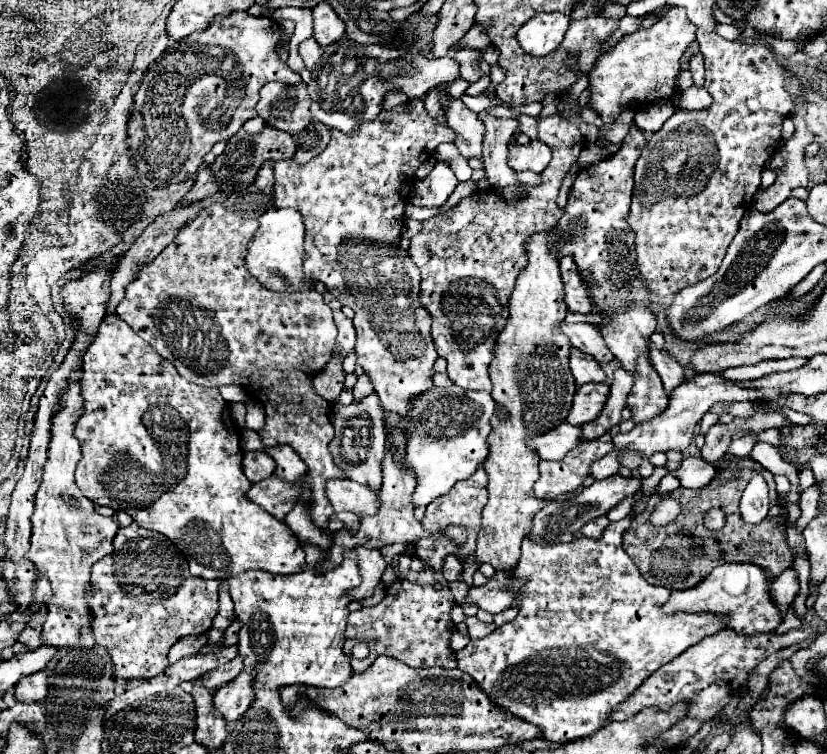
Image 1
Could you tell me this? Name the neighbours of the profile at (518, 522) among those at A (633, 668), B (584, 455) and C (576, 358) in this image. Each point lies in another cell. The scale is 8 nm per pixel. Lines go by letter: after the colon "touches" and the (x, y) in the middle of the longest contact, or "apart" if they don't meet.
A: touches (520, 553)
B: touches (535, 482)
C: touches (570, 369)

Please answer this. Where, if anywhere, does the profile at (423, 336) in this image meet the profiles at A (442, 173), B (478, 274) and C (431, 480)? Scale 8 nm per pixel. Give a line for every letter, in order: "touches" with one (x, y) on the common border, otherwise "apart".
A: touches (411, 190)
B: touches (421, 302)
C: touches (413, 400)

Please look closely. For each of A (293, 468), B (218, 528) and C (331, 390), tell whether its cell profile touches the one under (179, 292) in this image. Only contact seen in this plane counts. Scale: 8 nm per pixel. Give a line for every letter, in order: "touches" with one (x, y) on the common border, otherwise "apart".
A: touches (298, 456)
B: touches (161, 355)
C: touches (320, 395)

